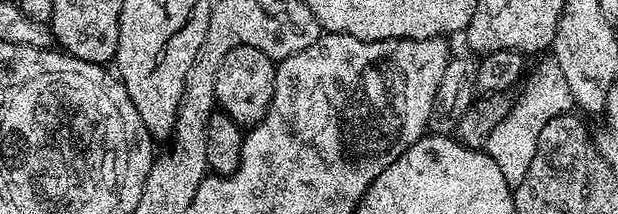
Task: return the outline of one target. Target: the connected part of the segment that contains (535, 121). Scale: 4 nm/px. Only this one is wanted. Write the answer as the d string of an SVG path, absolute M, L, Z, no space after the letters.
M545 58L534 69L533 76L531 76L531 71L528 78L524 80L525 88L523 88L523 83L520 88L521 96L518 94L514 98L511 113L507 113L507 117L503 117L499 125L495 125L495 130L491 133L484 148L495 161L495 165L499 165L499 170L511 188L517 187L519 181L527 177L531 157L535 157L535 145L539 145L539 133L543 133L547 121L551 121L551 117L568 115L575 107L571 97L571 88L567 86L567 77L563 77L563 69L559 69L556 59Z

